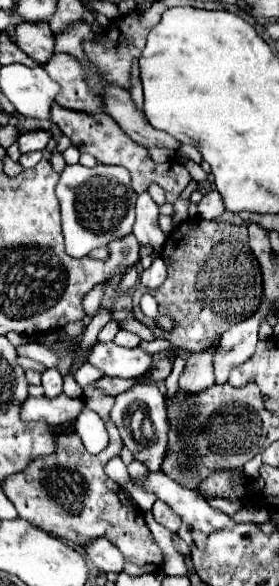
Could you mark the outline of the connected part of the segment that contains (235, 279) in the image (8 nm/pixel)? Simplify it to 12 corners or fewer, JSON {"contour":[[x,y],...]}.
{"contour":[[184,221],[160,257],[156,337],[190,353],[250,317],[262,273],[246,225]]}

